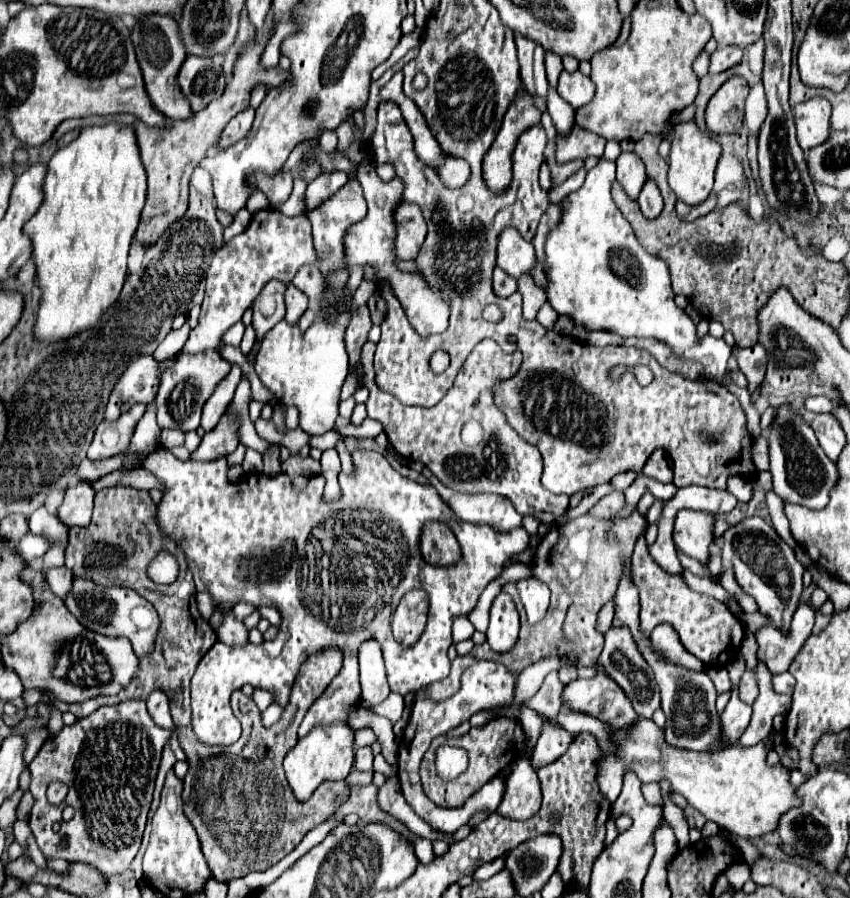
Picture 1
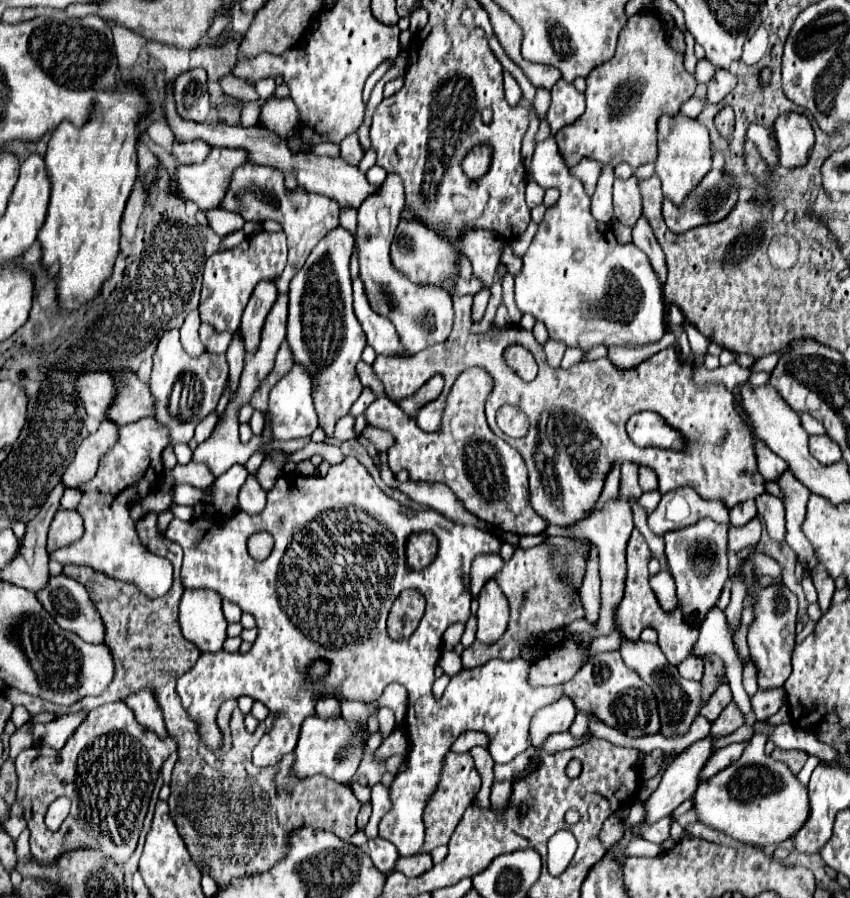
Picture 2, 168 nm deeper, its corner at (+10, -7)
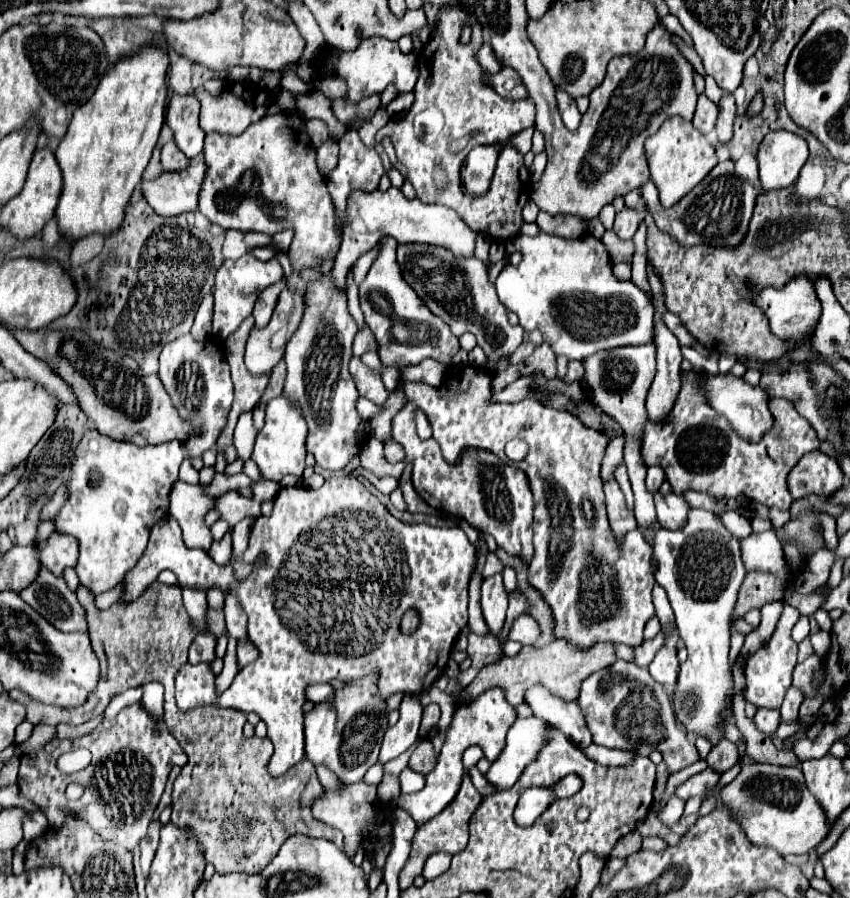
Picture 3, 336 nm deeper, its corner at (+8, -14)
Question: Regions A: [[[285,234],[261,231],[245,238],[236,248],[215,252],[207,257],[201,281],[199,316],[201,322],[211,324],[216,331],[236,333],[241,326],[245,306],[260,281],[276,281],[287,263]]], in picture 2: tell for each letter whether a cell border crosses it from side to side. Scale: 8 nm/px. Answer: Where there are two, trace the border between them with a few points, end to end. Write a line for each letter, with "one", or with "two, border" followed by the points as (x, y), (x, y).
A: one

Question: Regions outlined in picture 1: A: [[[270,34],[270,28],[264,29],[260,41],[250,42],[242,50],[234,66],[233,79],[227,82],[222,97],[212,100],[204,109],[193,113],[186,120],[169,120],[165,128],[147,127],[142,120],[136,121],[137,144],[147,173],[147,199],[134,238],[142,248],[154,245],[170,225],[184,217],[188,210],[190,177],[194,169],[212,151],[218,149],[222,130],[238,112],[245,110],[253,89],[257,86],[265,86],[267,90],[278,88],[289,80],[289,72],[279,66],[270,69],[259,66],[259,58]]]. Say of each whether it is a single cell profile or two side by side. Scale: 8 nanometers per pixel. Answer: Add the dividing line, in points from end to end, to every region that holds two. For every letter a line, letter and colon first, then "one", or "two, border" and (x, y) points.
A: one

